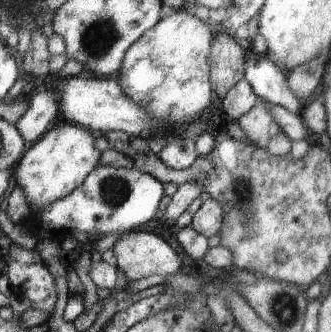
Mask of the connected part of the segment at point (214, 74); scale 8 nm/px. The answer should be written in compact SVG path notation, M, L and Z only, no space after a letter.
M215 32L209 63L214 92L224 99L232 87L245 78L246 50L234 36Z

